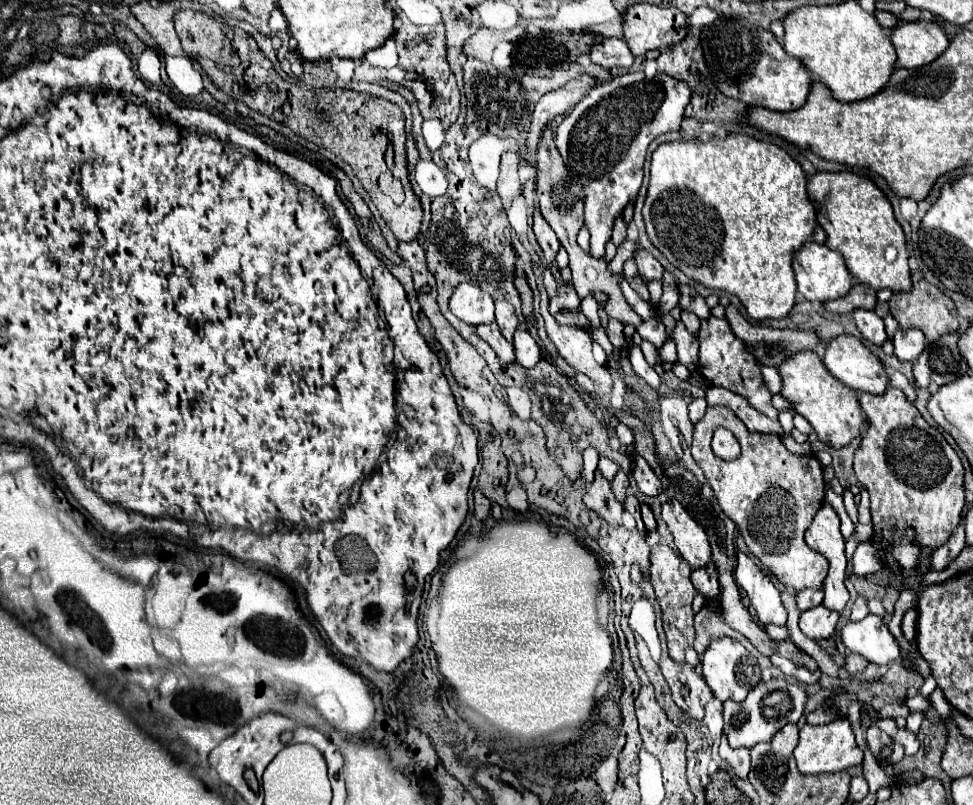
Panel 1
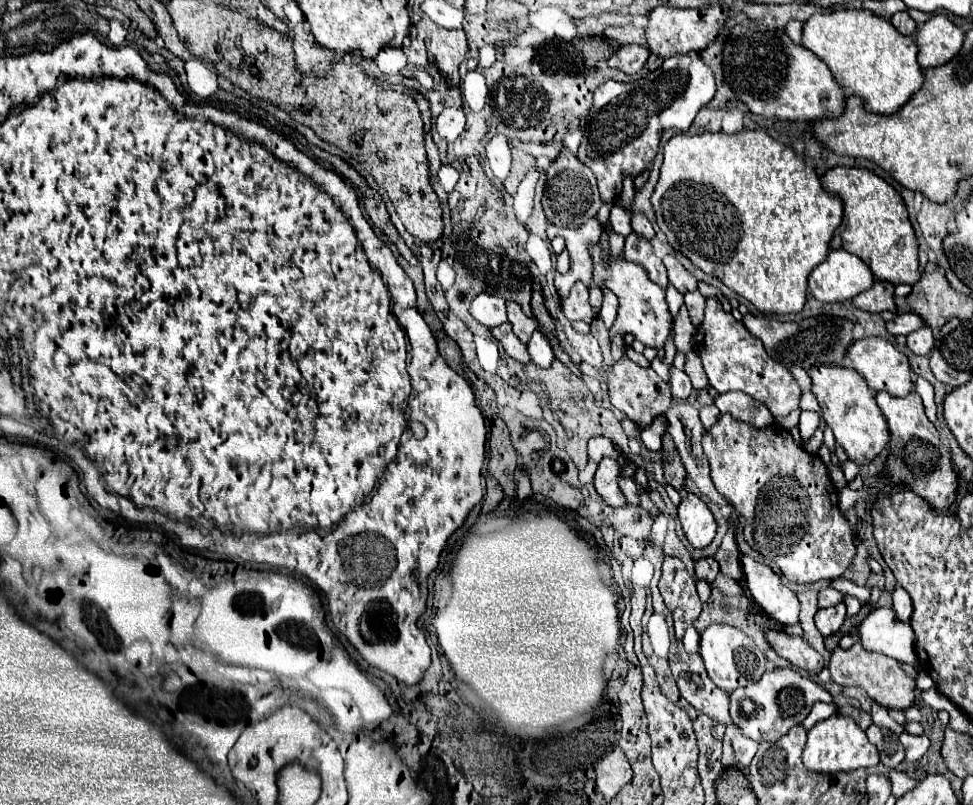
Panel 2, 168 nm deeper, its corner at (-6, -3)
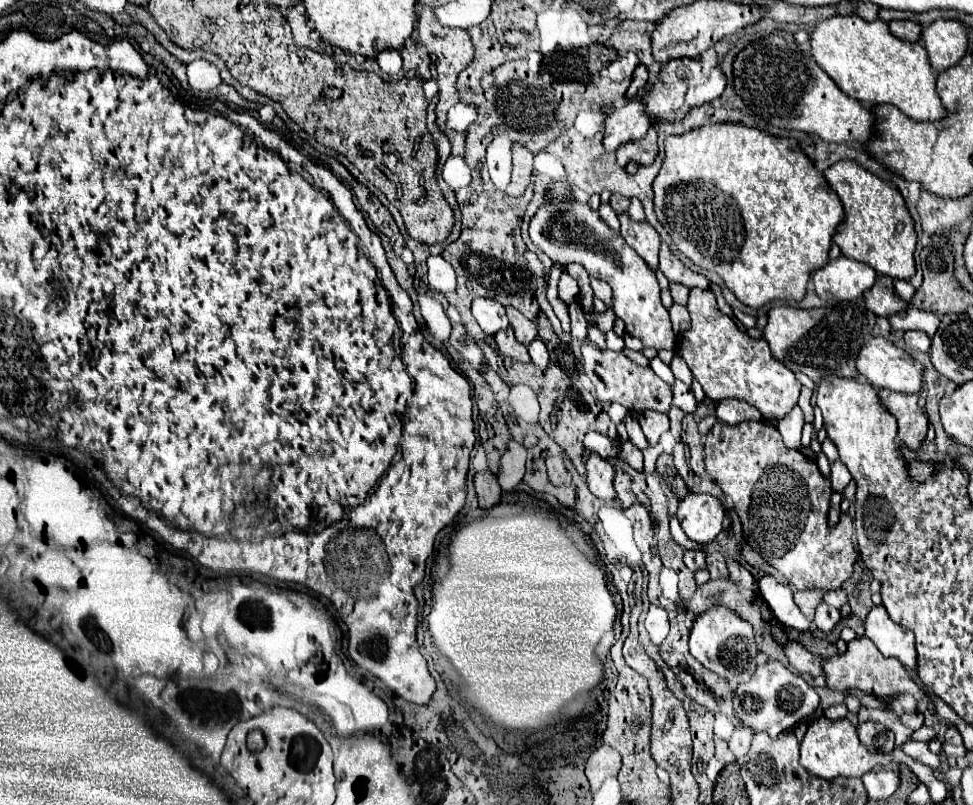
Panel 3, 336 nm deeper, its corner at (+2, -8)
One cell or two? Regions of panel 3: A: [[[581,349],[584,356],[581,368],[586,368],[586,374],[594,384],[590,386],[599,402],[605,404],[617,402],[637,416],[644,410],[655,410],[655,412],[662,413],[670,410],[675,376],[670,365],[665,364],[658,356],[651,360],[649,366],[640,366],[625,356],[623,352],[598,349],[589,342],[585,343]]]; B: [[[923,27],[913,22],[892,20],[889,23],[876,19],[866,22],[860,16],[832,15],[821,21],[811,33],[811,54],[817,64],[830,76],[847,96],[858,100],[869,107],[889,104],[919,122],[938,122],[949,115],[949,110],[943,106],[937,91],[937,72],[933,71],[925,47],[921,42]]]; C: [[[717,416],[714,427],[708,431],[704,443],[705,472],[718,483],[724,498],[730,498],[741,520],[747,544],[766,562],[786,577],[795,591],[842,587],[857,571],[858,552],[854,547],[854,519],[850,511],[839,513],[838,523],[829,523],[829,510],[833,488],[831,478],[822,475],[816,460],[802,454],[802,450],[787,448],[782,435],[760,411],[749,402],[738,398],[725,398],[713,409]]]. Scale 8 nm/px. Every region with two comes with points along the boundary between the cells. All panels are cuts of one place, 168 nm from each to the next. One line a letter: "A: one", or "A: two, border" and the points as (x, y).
A: two, border (649, 365), (659, 376), (671, 387)
B: two, border (889, 23), (888, 28), (897, 37), (906, 41), (920, 41)
C: two, border (762, 419), (747, 419), (734, 424), (717, 421)

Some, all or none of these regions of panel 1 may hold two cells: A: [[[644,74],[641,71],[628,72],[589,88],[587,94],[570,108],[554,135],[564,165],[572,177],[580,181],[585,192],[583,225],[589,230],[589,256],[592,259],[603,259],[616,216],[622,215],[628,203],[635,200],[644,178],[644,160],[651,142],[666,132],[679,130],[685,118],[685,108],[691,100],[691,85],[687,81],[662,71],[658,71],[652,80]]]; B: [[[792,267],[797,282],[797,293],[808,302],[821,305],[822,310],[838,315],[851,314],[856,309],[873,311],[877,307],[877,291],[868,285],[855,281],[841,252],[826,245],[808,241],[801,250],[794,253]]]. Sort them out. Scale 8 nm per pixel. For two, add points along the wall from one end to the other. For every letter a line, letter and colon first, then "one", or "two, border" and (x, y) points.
A: one
B: two, border (855, 281), (849, 291), (840, 297), (825, 301), (821, 305)

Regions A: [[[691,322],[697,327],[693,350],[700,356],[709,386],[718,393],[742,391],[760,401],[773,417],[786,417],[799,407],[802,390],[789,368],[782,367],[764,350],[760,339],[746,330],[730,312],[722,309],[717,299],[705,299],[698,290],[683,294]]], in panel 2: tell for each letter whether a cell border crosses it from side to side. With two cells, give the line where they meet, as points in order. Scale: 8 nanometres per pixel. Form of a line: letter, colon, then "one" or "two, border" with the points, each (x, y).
A: two, border (707, 299), (702, 314), (702, 321), (698, 327)

